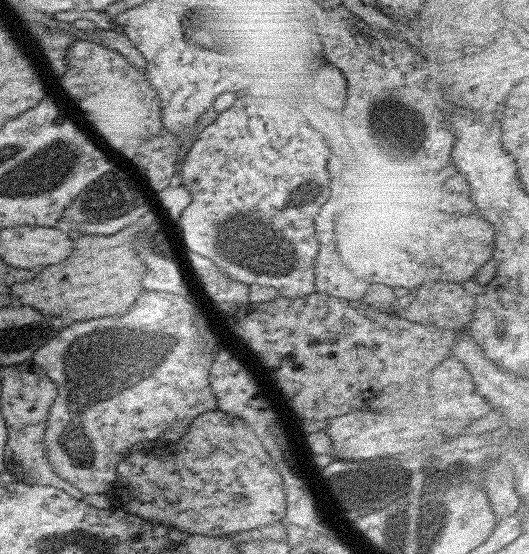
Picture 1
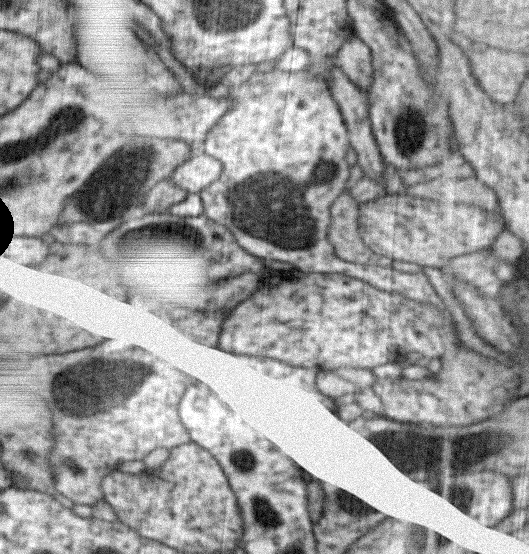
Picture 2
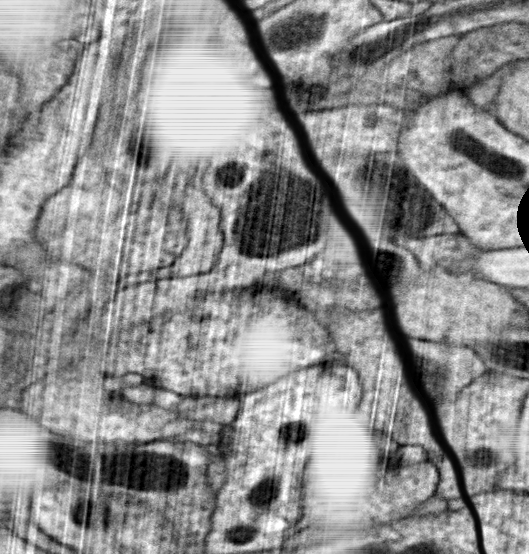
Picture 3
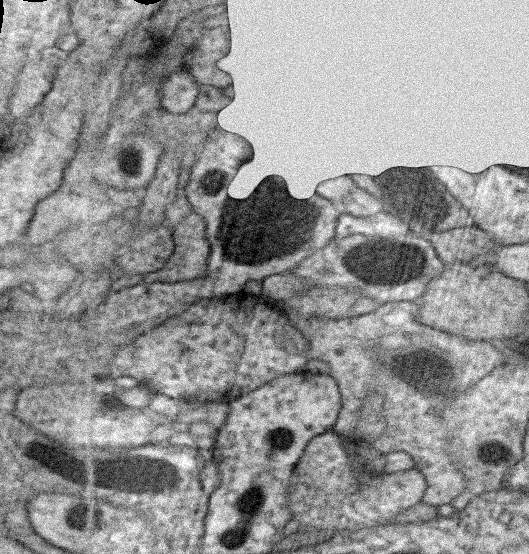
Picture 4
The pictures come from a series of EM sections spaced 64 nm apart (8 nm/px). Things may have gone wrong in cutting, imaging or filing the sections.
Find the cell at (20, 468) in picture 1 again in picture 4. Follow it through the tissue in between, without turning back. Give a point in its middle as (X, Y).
(485, 425)

